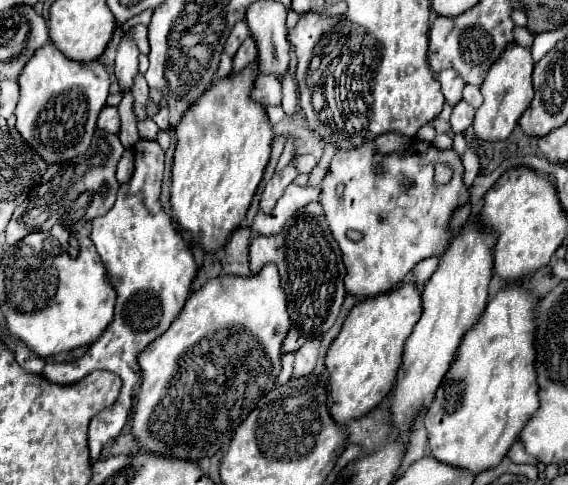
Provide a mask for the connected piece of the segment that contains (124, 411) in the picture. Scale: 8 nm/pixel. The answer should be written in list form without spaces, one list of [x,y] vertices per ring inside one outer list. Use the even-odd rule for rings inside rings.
[[[138,140],[134,146],[134,162],[136,170],[130,182],[120,186],[118,198],[110,212],[106,216],[94,218],[90,234],[106,266],[108,280],[118,294],[114,320],[82,358],[72,362],[46,362],[42,370],[44,378],[62,386],[74,384],[94,370],[108,370],[122,378],[120,398],[90,422],[88,450],[92,464],[98,462],[102,446],[110,440],[116,440],[130,418],[134,390],[140,386],[142,380],[138,354],[150,342],[160,338],[170,328],[174,318],[182,312],[182,306],[192,292],[192,280],[198,272],[198,264],[192,256],[188,242],[174,228],[172,218],[164,212],[160,204],[164,150],[158,146],[158,142]]]

